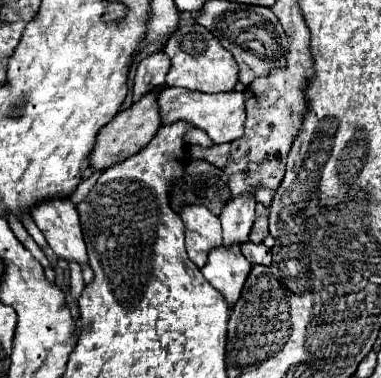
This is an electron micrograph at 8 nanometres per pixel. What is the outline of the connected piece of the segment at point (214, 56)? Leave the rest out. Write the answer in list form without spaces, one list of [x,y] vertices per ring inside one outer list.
[[[198,23],[192,25],[180,25],[166,41],[162,49],[170,57],[170,71],[166,75],[168,87],[186,87],[192,91],[204,91],[204,93],[220,93],[220,91],[232,91],[238,83],[238,67],[230,51],[226,51],[218,39],[206,31],[206,27],[200,27]]]

